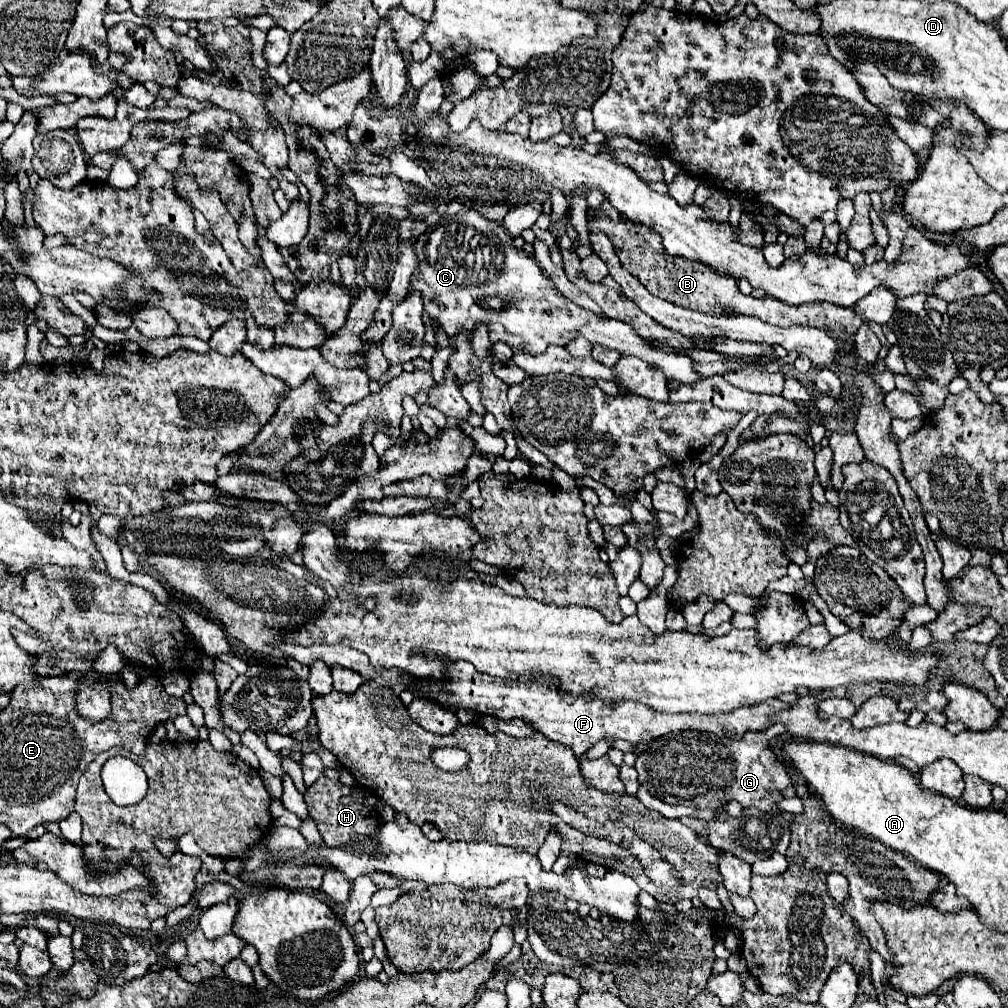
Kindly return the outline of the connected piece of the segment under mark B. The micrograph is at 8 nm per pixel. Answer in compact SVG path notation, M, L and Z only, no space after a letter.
M602 201L602 205L598 209L594 209L594 213L588 211L586 221L588 221L590 233L606 233L608 235L618 259L622 261L622 265L626 267L628 273L632 273L652 295L666 299L674 305L682 305L682 307L688 307L694 311L706 311L706 313L714 313L714 315L722 315L724 311L736 311L740 315L752 315L752 317L758 317L758 319L778 325L778 327L790 327L796 323L804 323L804 325L814 325L820 329L834 329L834 325L842 325L842 329L846 329L850 333L850 343L854 341L854 333L862 325L862 317L854 311L854 307L840 307L834 303L830 303L830 305L828 303L806 303L806 305L802 305L802 309L796 309L796 307L786 305L786 303L772 299L772 297L764 297L764 299L754 299L752 295L746 297L740 293L736 279L726 277L726 275L718 275L718 273L714 273L714 269L710 269L708 265L702 265L698 261L686 261L686 257L668 255L664 251L662 237L654 229L650 229L642 223L634 223L634 221L624 219L610 205L610 201Z

